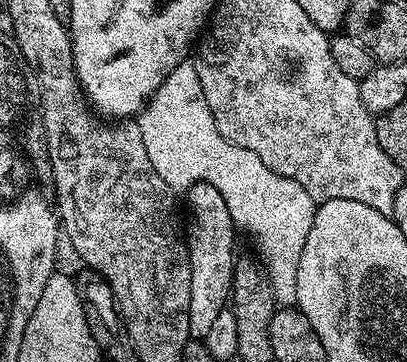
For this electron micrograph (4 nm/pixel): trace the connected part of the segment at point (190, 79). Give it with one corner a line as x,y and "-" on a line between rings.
192,61
180,62
175,69
159,84
152,98
145,103
139,115
139,125
143,132
143,145
147,148
147,157
151,160
151,168
159,172
162,180
174,192
187,192
196,182
215,184
219,192
223,192
223,200
227,200
227,212
233,214
233,225
238,231
246,230
257,245
256,253
265,267
269,283
273,285
273,296
278,303
293,304
297,301
297,269
299,256
303,252
303,244
307,244
307,232
311,232
315,203
299,184
279,176
255,152
229,142
215,128
215,116
211,116
211,108
207,108
207,96
203,96
203,88
199,85
199,72

